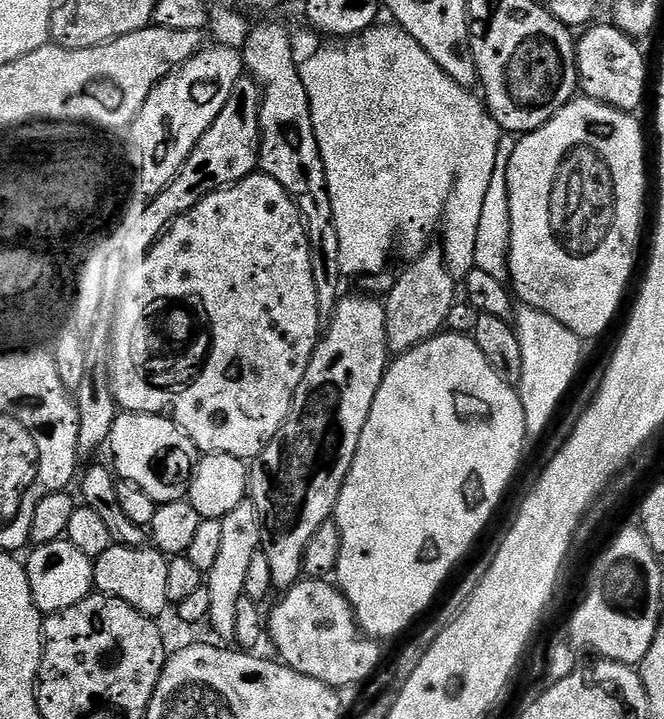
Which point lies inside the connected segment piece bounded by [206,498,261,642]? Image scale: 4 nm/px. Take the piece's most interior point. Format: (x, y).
(226, 580)

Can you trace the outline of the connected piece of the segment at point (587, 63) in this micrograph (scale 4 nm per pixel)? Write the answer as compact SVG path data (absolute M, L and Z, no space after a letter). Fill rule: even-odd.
M611 22L597 23L576 40L578 88L587 99L609 104L620 112L635 113L648 92L648 64L637 41Z

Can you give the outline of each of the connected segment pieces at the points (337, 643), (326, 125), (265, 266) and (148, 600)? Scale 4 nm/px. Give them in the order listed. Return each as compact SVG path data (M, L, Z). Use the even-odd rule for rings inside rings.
M301 578L283 593L284 596L266 616L266 636L276 647L275 655L288 667L298 670L298 674L306 674L310 678L318 678L326 686L337 690L348 686L363 685L363 680L372 676L372 671L380 664L380 648L373 637L365 636L356 621L354 610L343 592L335 583L328 580L310 580Z
M381 23L373 26L367 32L361 32L359 36L340 42L337 48L320 48L308 61L300 64L300 77L306 86L306 94L310 98L310 114L314 122L314 134L318 138L318 150L322 154L322 162L326 170L326 182L330 190L330 206L334 206L334 226L338 226L338 263L342 266L344 276L357 274L371 274L385 271L389 266L388 255L396 248L396 239L400 239L400 248L408 255L415 258L429 247L432 235L440 228L444 220L444 261L453 276L463 278L471 268L476 267L474 262L474 242L478 238L478 222L482 218L482 202L486 202L486 190L490 190L490 178L493 178L494 160L498 153L498 144L502 135L502 129L498 122L489 114L488 109L475 91L463 88L454 78L450 78L422 50L418 42L403 28L395 23Z
M253 174L246 179L202 198L193 209L179 216L124 277L123 292L113 322L111 382L117 405L125 412L145 412L151 416L166 416L175 420L194 442L197 453L230 454L245 462L255 460L262 450L282 430L292 409L298 386L310 366L310 358L320 343L322 325L318 314L318 290L314 290L314 270L310 262L308 230L296 209L296 203L274 182L274 178Z
M113 544L106 554L102 554L92 566L92 583L97 593L113 596L138 610L143 616L160 618L170 601L166 594L166 570L169 557L155 546L131 548L121 544Z

